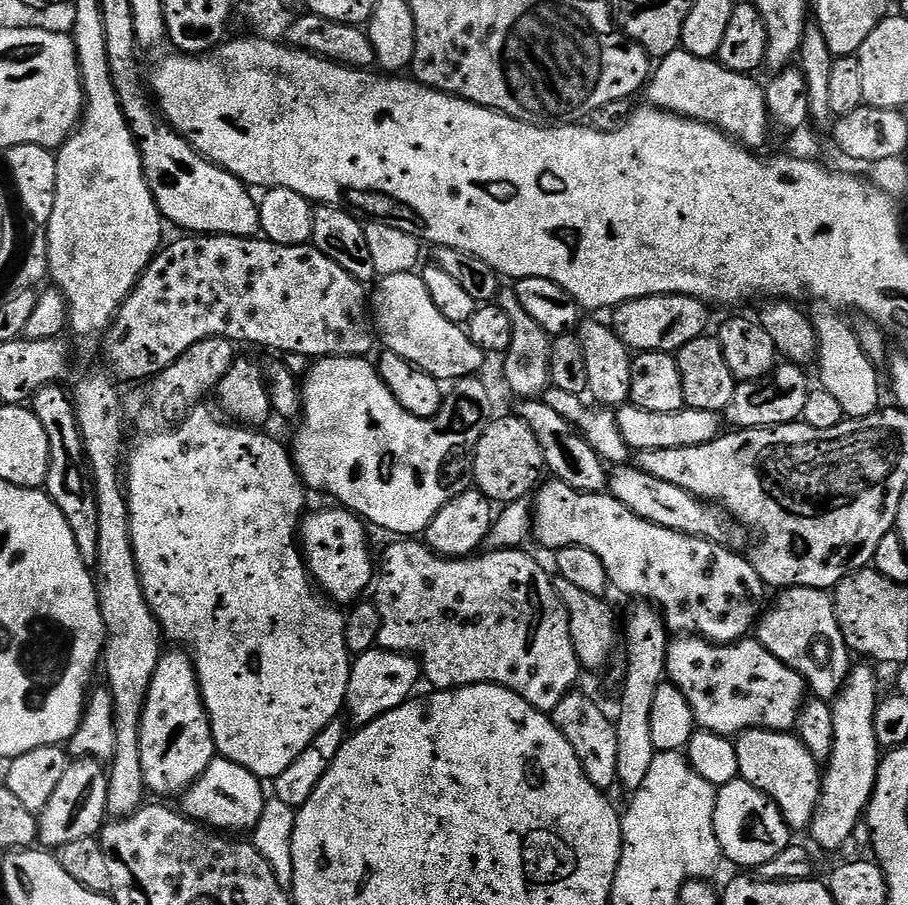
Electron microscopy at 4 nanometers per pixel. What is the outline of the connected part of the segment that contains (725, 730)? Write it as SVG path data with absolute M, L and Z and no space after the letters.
M681 635L669 643L666 676L683 694L686 702L690 702L697 725L703 731L727 738L752 728L765 728L767 732L795 729L796 721L800 719L800 709L806 703L803 677L764 649L756 638L745 638L734 644L710 644L707 640Z

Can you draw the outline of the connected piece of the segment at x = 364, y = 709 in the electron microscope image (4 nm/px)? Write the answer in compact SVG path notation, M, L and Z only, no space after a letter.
M379 646L368 652L359 653L351 661L352 669L348 679L348 693L344 699L346 716L353 720L353 725L363 726L374 722L382 714L407 704L416 683L421 683L422 673L419 663L411 655L402 652L387 652Z

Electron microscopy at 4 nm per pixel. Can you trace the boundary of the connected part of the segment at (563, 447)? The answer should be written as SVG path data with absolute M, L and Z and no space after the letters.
M524 398L518 404L520 405L514 408L515 415L519 416L522 422L526 422L530 430L534 430L534 438L538 438L538 446L542 450L547 471L555 479L569 484L572 488L577 488L580 492L593 491L597 487L596 476L605 475L605 461L597 456L595 450L585 443L583 436L574 430L568 421L553 415L550 408L544 405L540 398Z

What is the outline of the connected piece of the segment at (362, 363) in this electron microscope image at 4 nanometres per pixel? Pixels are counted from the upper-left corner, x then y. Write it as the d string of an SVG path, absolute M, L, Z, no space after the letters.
M326 356L313 363L316 365L302 380L304 425L297 430L296 441L290 444L290 455L301 481L311 491L313 488L316 492L329 492L339 507L355 512L373 529L393 532L396 538L416 538L428 529L434 514L461 487L460 479L469 471L470 449L475 445L477 433L456 432L448 402L441 403L429 420L411 416L392 397L370 361L359 356Z

